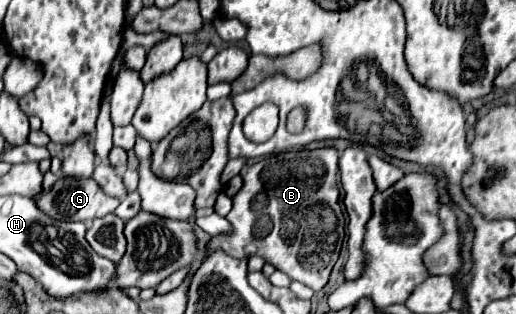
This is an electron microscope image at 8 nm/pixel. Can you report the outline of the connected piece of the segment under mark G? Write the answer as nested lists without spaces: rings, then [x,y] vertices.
[[[57,173],[55,185],[49,191],[41,191],[35,197],[35,203],[41,211],[45,211],[45,215],[59,221],[91,221],[97,217],[105,217],[107,213],[113,213],[119,205],[119,199],[105,195],[93,177],[77,179],[77,177],[65,177],[63,173]]]

